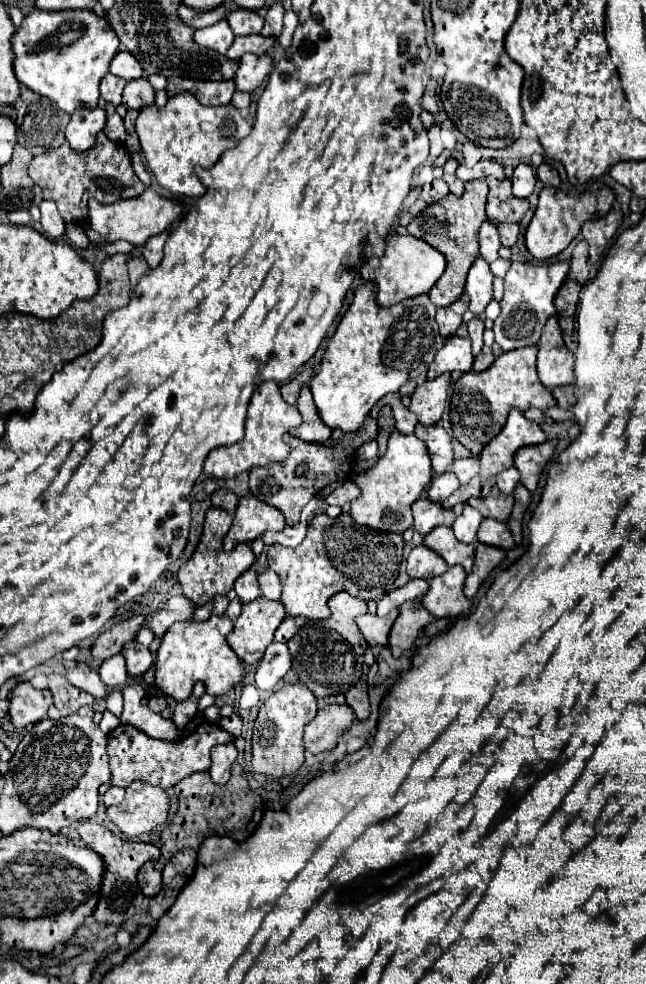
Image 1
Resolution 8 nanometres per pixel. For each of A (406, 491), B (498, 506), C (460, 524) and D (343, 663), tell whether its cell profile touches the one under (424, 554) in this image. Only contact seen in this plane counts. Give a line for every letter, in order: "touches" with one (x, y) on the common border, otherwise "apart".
A: apart
B: apart
C: apart
D: apart

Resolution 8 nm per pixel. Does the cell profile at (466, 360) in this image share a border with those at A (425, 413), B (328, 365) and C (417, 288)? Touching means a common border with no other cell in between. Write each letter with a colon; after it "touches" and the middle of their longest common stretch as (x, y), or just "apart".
A: touches (439, 375)
B: touches (437, 351)
C: apart

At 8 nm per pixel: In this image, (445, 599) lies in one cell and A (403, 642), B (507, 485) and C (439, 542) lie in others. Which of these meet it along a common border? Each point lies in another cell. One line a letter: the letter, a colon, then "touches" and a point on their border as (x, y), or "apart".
A: touches (426, 608)
B: apart
C: touches (461, 566)

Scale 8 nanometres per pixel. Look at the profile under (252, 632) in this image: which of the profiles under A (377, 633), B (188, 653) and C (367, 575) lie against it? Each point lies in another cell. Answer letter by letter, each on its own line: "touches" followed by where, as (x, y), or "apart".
A: apart
B: touches (232, 648)
C: touches (283, 606)

